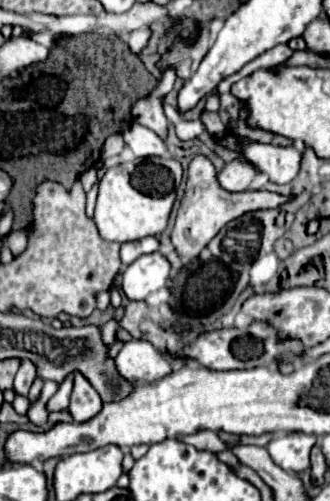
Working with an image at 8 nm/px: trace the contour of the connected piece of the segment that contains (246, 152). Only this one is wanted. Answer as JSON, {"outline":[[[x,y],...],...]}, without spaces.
{"outline":[[[244,139],[236,149],[240,157],[256,167],[258,173],[268,175],[272,183],[290,183],[300,171],[300,151],[294,147],[276,147],[276,145],[262,145]]]}

